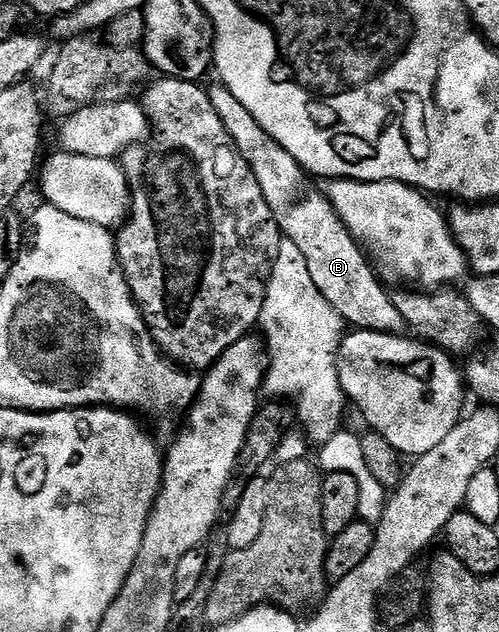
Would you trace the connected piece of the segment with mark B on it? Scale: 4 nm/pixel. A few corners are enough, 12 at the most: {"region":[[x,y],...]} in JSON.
{"region":[[228,88],[207,94],[283,239],[353,329],[403,333],[365,249]]}

